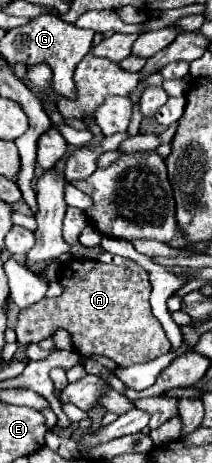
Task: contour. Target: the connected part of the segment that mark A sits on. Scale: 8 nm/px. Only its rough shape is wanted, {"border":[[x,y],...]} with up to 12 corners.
{"border":[[72,258],[20,344],[66,330],[118,368],[170,352],[148,273]]}

